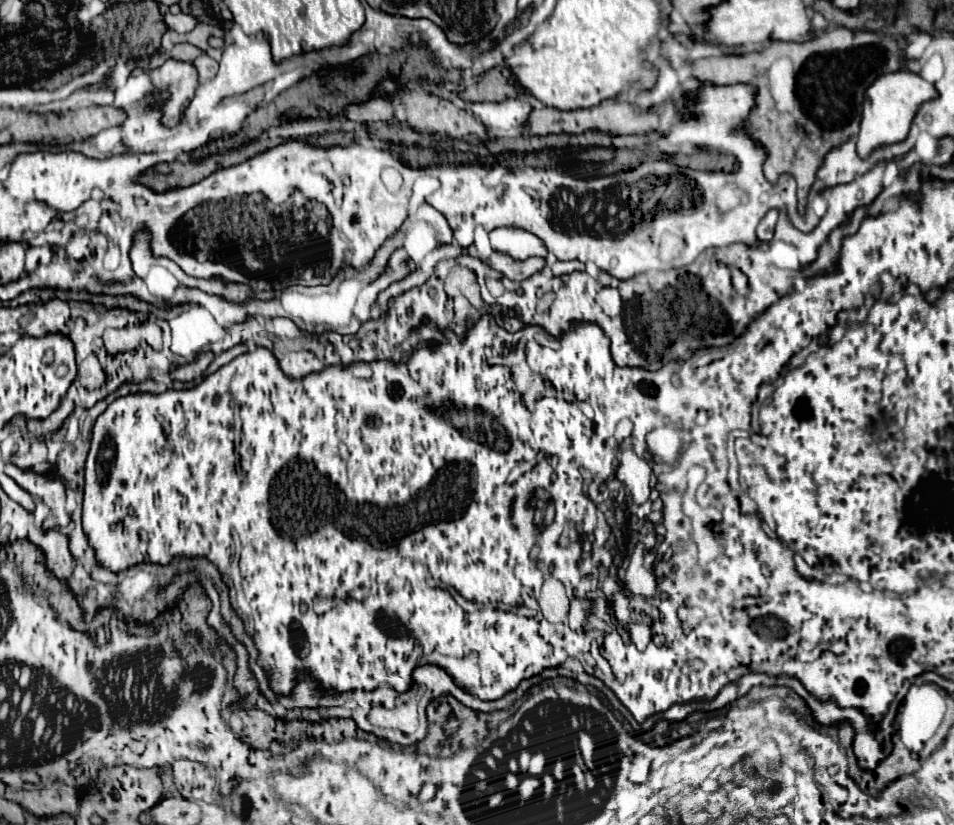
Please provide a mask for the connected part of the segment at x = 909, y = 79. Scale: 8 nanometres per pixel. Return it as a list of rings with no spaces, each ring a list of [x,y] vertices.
[[[900,70],[898,74],[884,74],[882,78],[878,78],[878,82],[874,82],[874,86],[870,86],[870,90],[866,92],[862,124],[858,134],[858,156],[868,158],[880,146],[906,140],[918,108],[924,102],[934,100],[936,96],[938,96],[936,86],[910,70]]]

